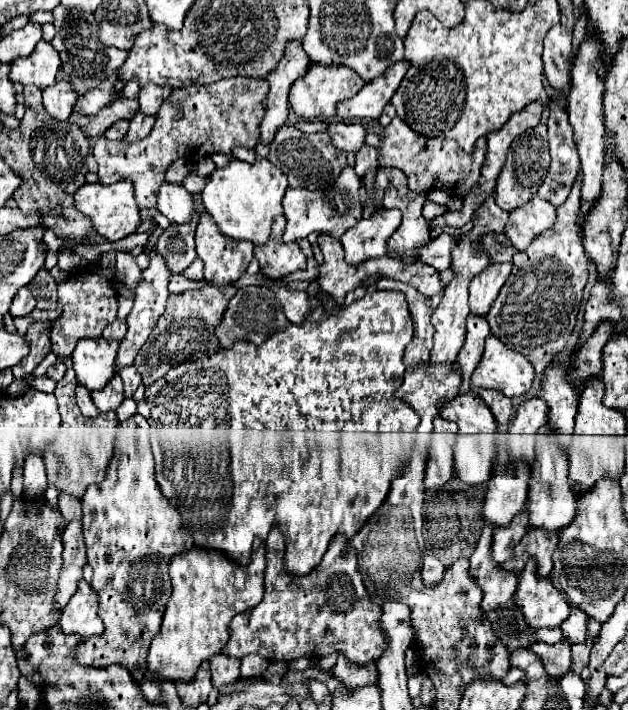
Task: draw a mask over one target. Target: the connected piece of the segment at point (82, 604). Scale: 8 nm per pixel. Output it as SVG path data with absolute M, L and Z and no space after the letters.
M83 579L61 611L59 627L65 633L79 633L83 639L101 635L103 633L103 621L99 619L99 597L95 595L93 587Z

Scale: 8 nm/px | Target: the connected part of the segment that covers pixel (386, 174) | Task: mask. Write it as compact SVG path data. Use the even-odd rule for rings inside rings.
M389 167L377 169L375 183L373 183L373 203L377 209L382 204L385 185L393 185L399 191L399 195L405 195L409 191L407 175L403 175L403 171L395 171L395 169L389 169Z

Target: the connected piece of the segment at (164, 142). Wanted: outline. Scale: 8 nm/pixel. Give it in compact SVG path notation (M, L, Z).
M233 77L211 85L189 85L173 89L163 101L151 133L135 143L109 141L99 137L93 147L93 157L99 165L99 183L111 185L119 179L131 179L139 209L155 207L159 183L165 181L165 171L175 159L197 163L215 153L231 155L235 147L253 149L259 141L259 123L263 119L263 101L269 91L267 79Z

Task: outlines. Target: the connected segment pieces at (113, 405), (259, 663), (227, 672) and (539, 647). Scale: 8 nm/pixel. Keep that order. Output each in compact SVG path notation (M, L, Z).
M115 375L115 379L111 379L111 383L107 383L107 387L91 393L91 397L93 397L95 407L101 413L115 411L123 401L123 381L119 379L119 375Z
M245 655L241 659L241 677L253 677L253 675L261 675L263 669L269 667L269 661L259 657L259 655Z
M219 653L219 655L213 655L209 659L209 665L211 665L211 679L215 689L237 683L237 679L239 679L239 659L227 657L225 653Z
M567 639L555 643L555 645L537 641L529 649L543 659L545 669L551 677L561 677L563 673L567 673L571 669L571 643L567 643Z

